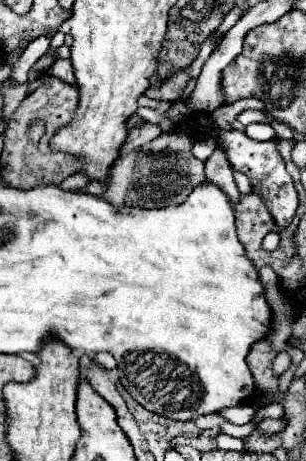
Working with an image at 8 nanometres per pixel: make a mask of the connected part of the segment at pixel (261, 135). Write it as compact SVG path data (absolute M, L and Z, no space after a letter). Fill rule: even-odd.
M249 124L245 128L245 134L257 141L267 141L275 138L275 130L269 124Z

